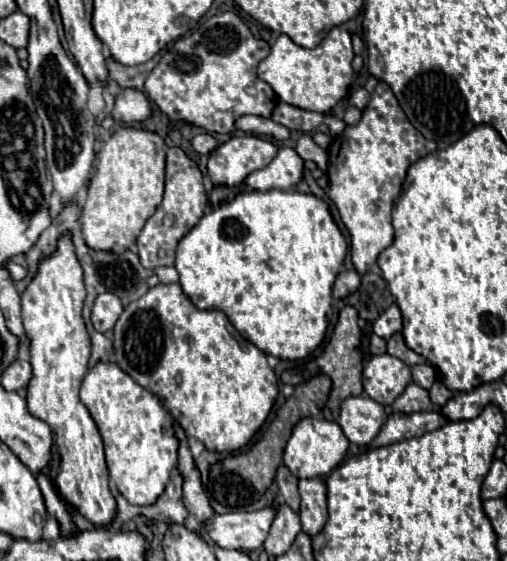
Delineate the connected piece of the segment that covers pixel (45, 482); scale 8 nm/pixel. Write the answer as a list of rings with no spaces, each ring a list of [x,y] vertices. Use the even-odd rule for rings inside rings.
[[[39,475],[39,487],[41,487],[41,493],[45,497],[45,503],[47,503],[47,511],[59,521],[61,525],[61,535],[71,535],[75,533],[75,525],[71,523],[71,515],[69,515],[69,509],[67,505],[63,503],[63,499],[57,495],[57,491],[53,489],[53,483],[45,477],[45,475]]]

